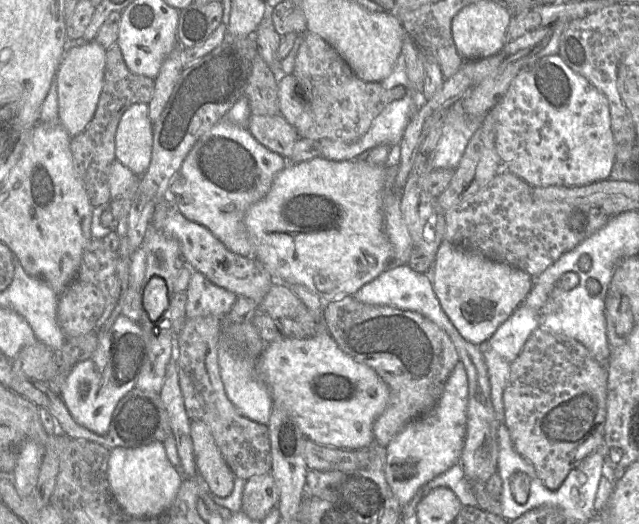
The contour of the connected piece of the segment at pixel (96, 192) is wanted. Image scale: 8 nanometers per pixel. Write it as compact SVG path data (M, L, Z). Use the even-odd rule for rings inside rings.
M117 44L106 49L103 87L95 114L81 133L70 137L70 149L75 168L83 182L89 201L94 207L107 206L112 199L109 172L111 164L116 159L115 136L123 113L133 104L143 103L148 105L153 93L154 80L129 70Z

